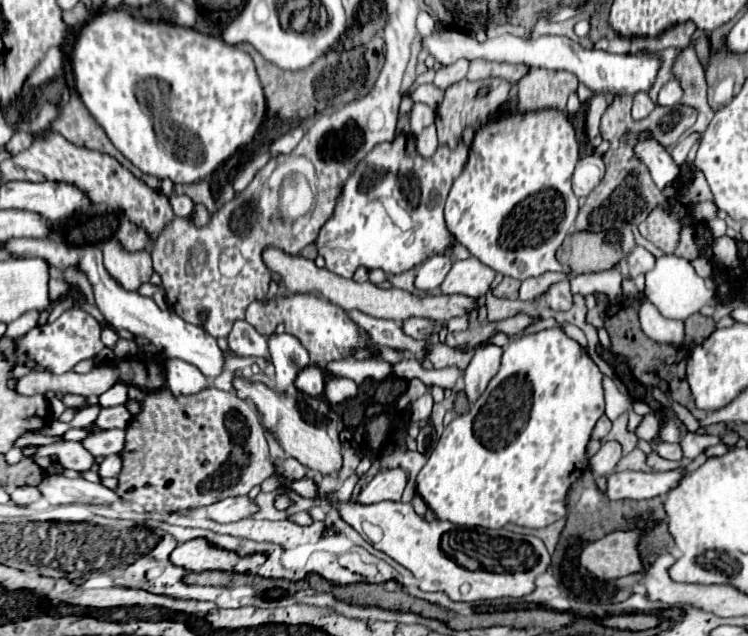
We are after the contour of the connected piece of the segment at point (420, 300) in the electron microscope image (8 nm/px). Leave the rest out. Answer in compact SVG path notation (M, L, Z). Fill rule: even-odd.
M266 249L264 251L264 263L270 267L270 271L278 273L288 293L318 293L320 297L332 301L334 305L340 305L342 309L358 309L366 315L378 317L378 319L392 319L392 321L404 321L408 317L424 317L432 321L448 321L452 317L468 315L470 311L478 309L478 299L464 297L464 295L438 295L438 297L416 297L402 289L380 289L374 283L356 283L354 279L336 277L328 269L320 269L314 265L314 261L308 261L300 255L286 255L280 249Z

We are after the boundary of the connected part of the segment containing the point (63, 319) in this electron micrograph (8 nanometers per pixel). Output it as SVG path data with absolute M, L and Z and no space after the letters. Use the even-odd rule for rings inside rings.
M70 307L54 323L34 325L26 335L14 339L14 353L26 355L38 367L56 375L70 371L82 359L92 359L100 351L100 347L102 347L102 341L100 341L98 321L78 307Z

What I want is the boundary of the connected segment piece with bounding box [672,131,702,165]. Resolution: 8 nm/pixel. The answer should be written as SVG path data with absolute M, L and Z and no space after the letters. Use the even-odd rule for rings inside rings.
M690 133L686 139L682 139L674 149L672 149L672 157L674 157L674 161L678 163L678 165L682 165L684 161L686 161L686 155L688 155L688 151L690 151L690 147L694 145L694 143L698 143L700 141L700 133Z

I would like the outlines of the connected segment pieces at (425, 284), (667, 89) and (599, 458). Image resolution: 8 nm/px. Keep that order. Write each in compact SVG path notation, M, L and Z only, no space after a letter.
M448 255L430 257L428 261L424 261L424 265L420 265L416 269L414 287L420 291L428 291L428 289L438 287L444 281L450 267L452 267L452 259Z
M668 81L668 83L660 89L656 103L662 105L662 107L672 107L672 105L676 105L676 103L680 101L680 97L682 97L682 87L680 87L680 83L678 83L678 81Z
M606 441L600 445L600 449L590 457L590 471L594 475L610 475L614 473L616 463L622 457L622 447L618 441Z

